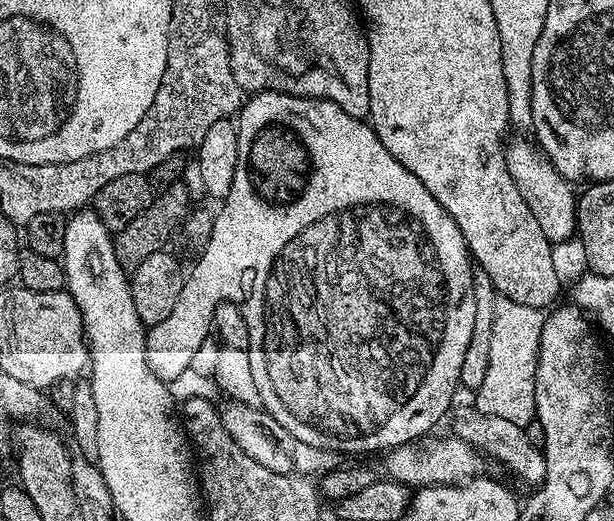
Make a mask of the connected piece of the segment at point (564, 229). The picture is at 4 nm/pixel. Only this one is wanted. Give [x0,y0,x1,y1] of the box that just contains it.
[505,140,577,243]

